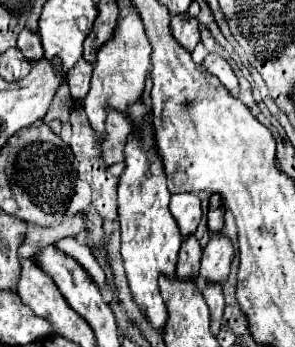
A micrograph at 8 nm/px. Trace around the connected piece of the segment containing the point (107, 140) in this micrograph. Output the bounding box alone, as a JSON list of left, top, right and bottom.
[97,108,133,164]

